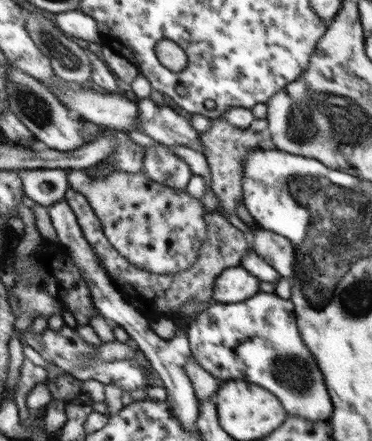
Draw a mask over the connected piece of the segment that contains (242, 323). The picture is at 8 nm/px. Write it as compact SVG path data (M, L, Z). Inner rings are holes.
M260 291L238 303L203 305L188 323L186 333L192 356L220 383L245 379L269 389L291 415L319 421L331 417L331 396L318 363L301 340L290 300Z

